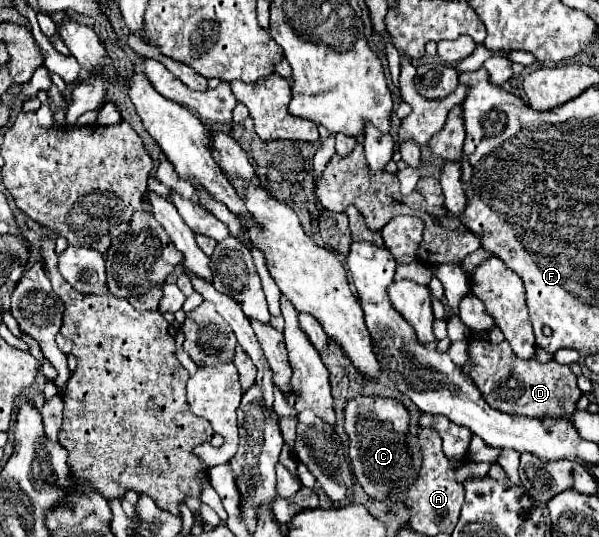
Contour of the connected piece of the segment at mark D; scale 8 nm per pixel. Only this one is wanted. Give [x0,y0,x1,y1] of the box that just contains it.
[462,337,582,421]

